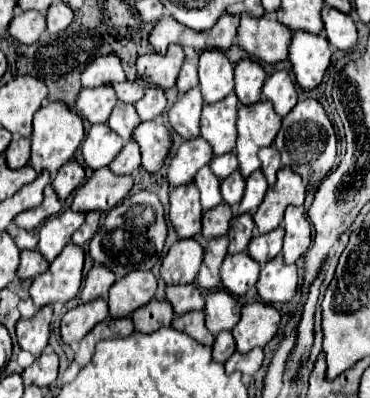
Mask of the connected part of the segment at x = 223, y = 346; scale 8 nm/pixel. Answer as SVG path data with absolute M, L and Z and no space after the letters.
M232 332L218 334L216 340L214 340L214 346L212 346L212 358L216 362L224 364L234 352L236 352L236 344L234 344L234 338L232 338Z

